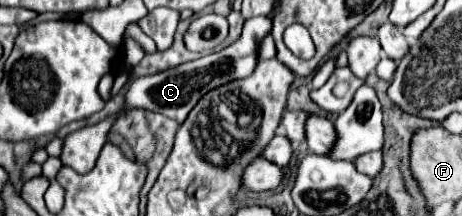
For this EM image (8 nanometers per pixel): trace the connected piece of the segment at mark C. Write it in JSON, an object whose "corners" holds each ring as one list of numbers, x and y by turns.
{"corners":[[251,17,243,23,243,33,241,37,231,43,229,47,225,47,219,53,211,53,207,57,189,61,189,63,181,63,177,67,153,73,153,75,141,75,135,77,127,91,125,91,125,107,123,111,129,109,147,109,147,111,155,111,155,113,163,113,171,119,175,119,177,123,185,121,185,117,189,115,189,111,193,109,193,105,209,91,215,89,219,85,225,85,233,79,241,79,247,77,253,69,255,69,255,49,257,49,257,37,263,37,265,33,271,31,271,19,269,17]]}

